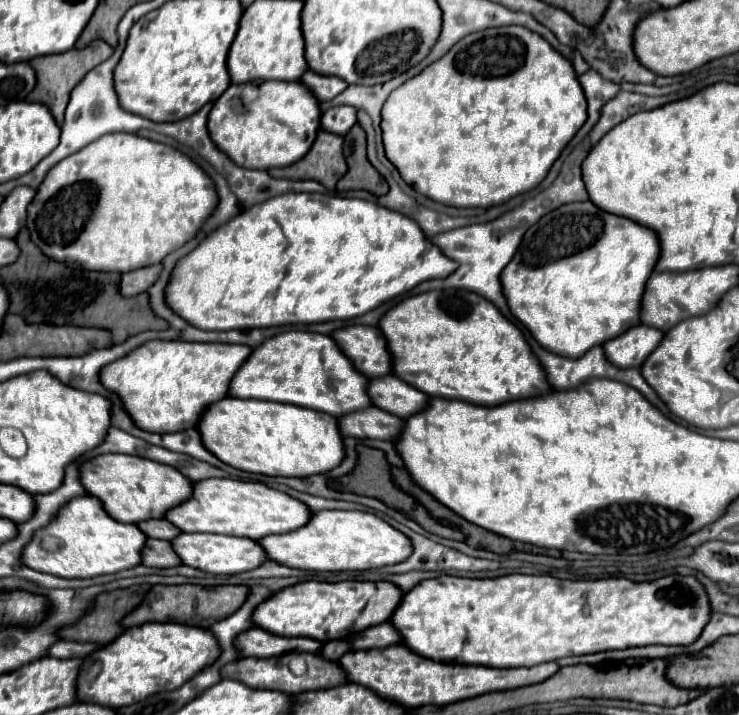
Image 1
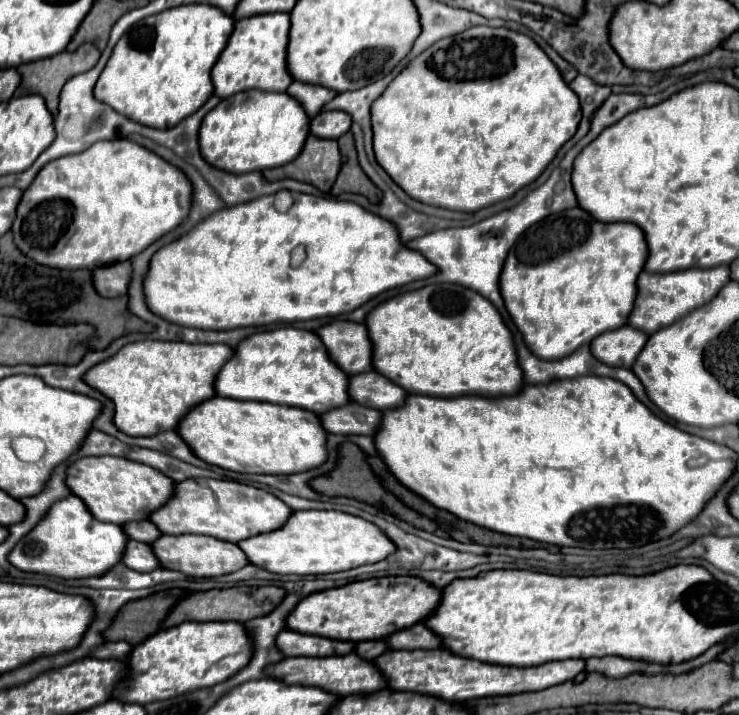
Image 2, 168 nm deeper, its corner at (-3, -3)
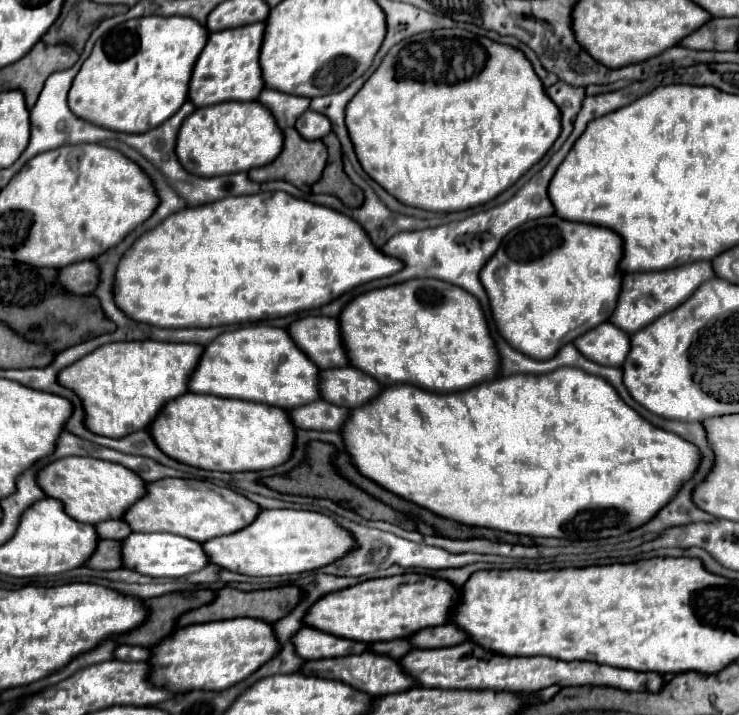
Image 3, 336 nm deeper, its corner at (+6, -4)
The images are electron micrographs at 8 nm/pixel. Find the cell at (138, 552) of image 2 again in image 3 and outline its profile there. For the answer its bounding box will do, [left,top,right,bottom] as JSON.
[87,540,123,570]

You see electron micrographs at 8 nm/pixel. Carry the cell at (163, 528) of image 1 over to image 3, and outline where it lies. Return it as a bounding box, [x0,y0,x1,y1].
[95,520,131,540]

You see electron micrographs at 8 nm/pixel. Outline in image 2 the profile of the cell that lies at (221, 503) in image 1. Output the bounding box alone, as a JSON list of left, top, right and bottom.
[148,479,290,543]

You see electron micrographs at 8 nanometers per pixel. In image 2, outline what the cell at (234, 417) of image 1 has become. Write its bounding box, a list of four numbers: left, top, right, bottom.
[176,395,326,475]

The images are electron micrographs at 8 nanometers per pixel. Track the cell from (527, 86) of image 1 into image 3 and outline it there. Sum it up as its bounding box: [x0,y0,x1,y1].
[347,28,561,212]

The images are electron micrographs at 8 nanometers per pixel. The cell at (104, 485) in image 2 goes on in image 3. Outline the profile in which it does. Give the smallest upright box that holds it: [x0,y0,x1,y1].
[37,458,145,524]

